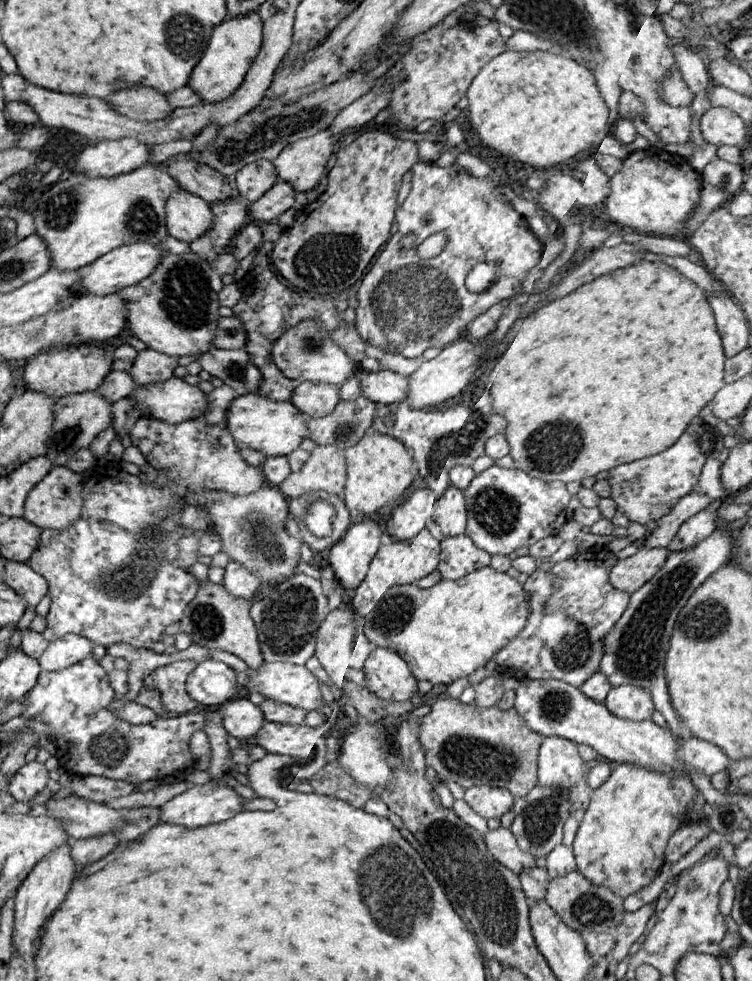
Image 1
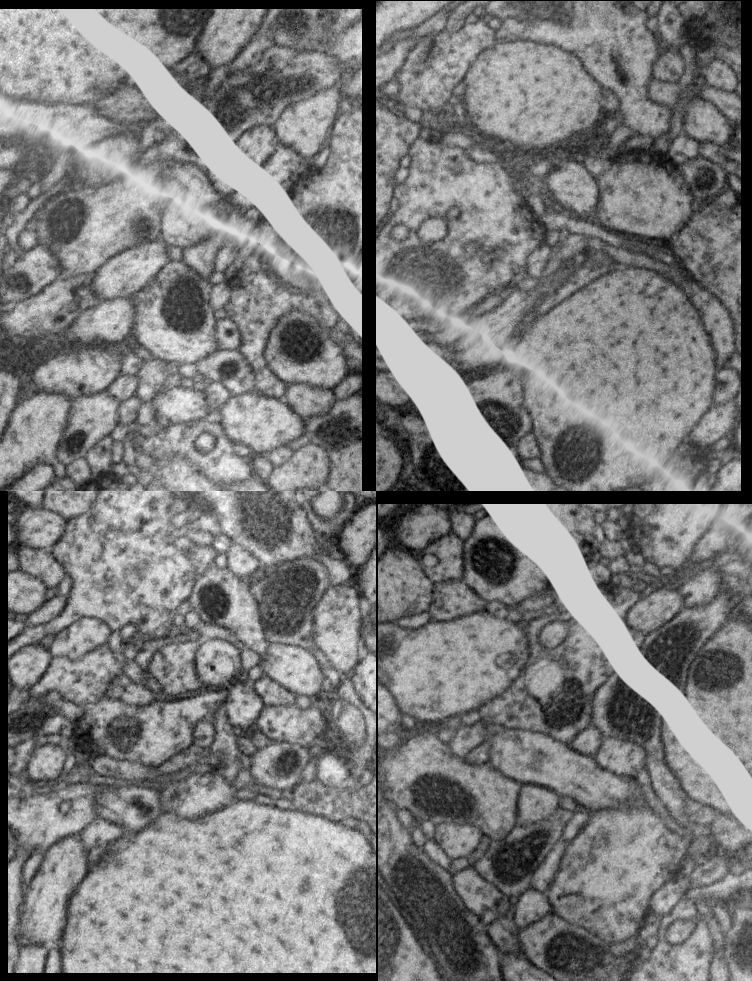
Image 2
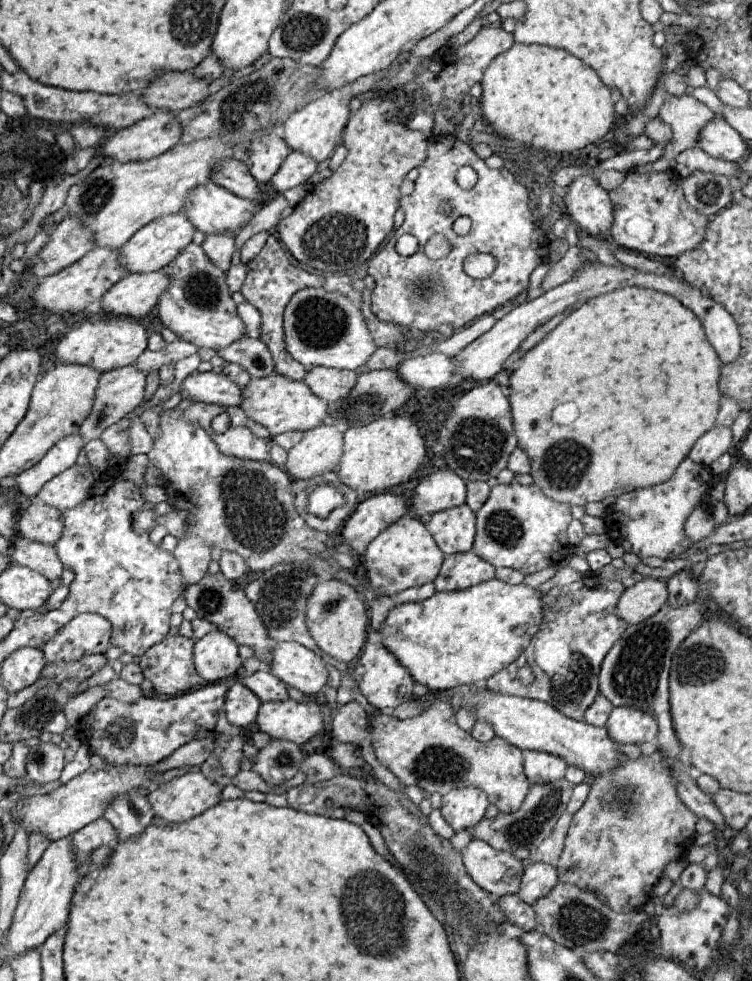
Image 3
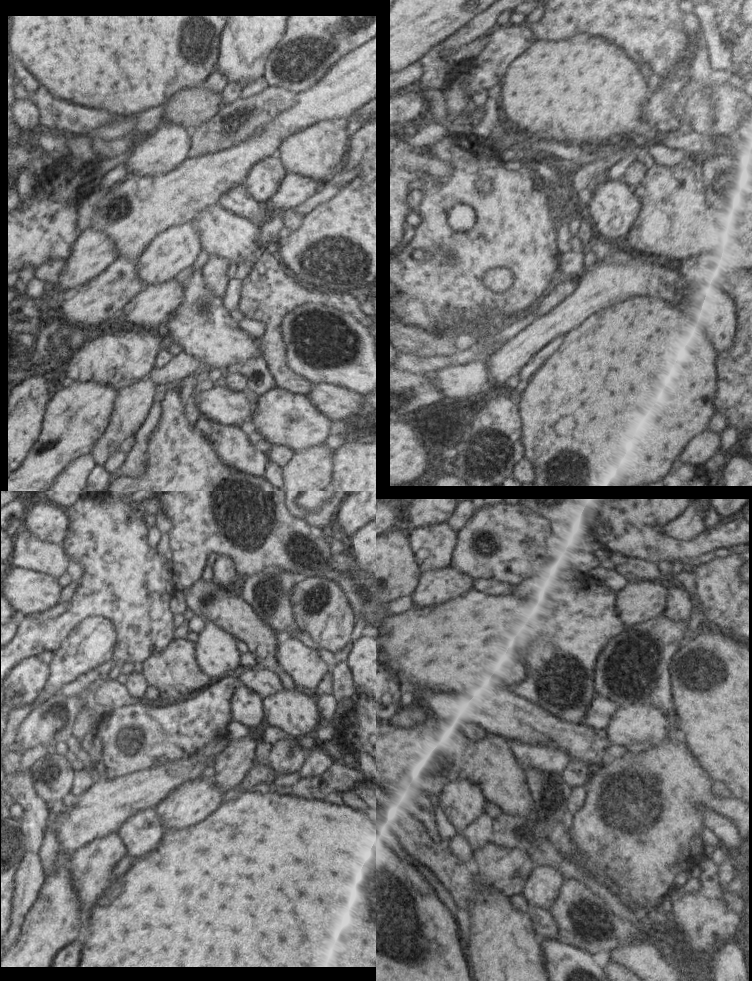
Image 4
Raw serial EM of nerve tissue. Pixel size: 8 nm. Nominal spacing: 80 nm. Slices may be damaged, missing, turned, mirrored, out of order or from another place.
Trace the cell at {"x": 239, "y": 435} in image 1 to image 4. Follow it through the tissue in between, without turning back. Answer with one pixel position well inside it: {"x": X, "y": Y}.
{"x": 285, "y": 418}

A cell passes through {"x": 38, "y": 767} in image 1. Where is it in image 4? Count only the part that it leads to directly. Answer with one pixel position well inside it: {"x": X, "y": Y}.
{"x": 52, "y": 777}

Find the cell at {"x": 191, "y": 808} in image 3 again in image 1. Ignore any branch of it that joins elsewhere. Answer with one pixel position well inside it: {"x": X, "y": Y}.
{"x": 206, "y": 805}

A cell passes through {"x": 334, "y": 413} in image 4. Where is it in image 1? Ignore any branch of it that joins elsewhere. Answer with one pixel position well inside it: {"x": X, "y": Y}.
{"x": 315, "y": 399}

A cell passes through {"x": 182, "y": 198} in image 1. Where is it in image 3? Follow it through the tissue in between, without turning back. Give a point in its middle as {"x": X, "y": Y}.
{"x": 213, "y": 210}

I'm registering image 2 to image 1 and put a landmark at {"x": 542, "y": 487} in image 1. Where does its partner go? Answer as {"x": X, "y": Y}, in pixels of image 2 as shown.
{"x": 573, "y": 511}

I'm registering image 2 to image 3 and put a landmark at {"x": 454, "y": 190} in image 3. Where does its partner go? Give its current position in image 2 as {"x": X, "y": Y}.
{"x": 444, "y": 180}

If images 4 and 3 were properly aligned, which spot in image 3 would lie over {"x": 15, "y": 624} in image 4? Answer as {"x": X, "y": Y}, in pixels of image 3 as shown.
{"x": 11, "y": 621}

